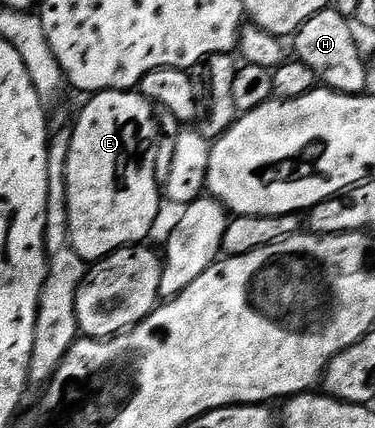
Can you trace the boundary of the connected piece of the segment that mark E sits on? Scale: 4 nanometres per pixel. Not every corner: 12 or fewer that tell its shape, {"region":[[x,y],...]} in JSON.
{"region":[[92,94],[70,128],[68,233],[88,264],[159,219],[156,108]]}

